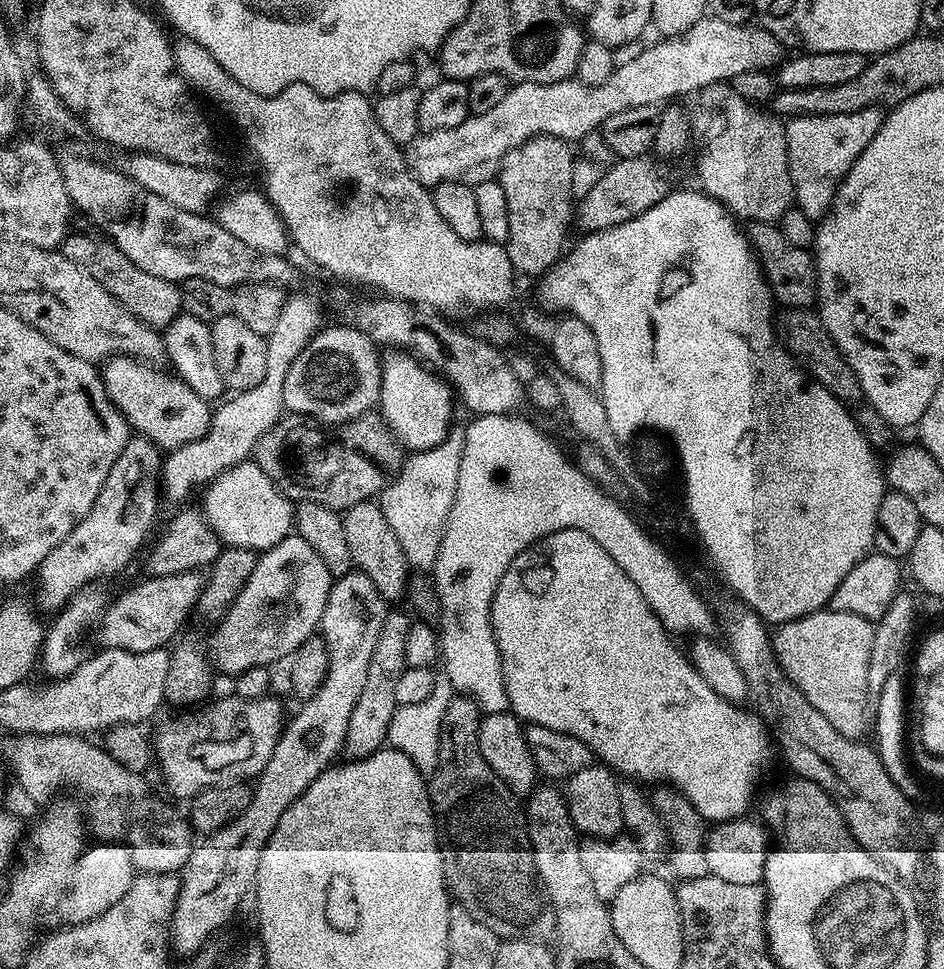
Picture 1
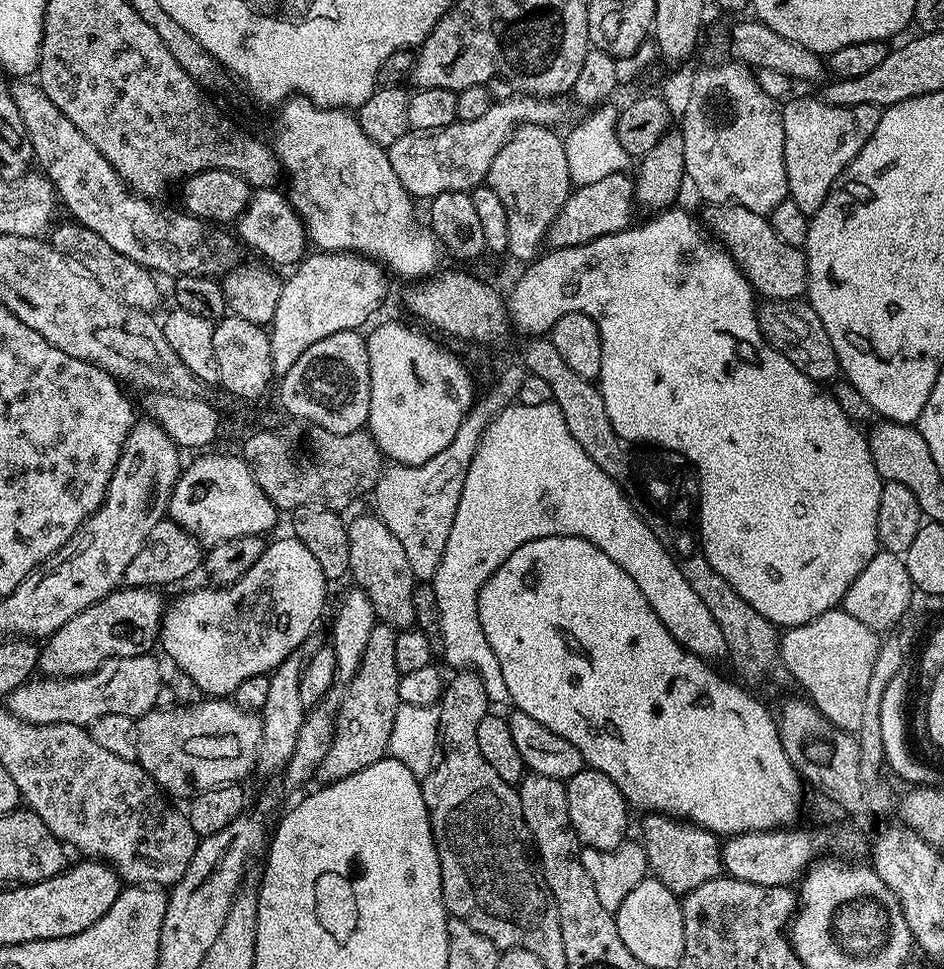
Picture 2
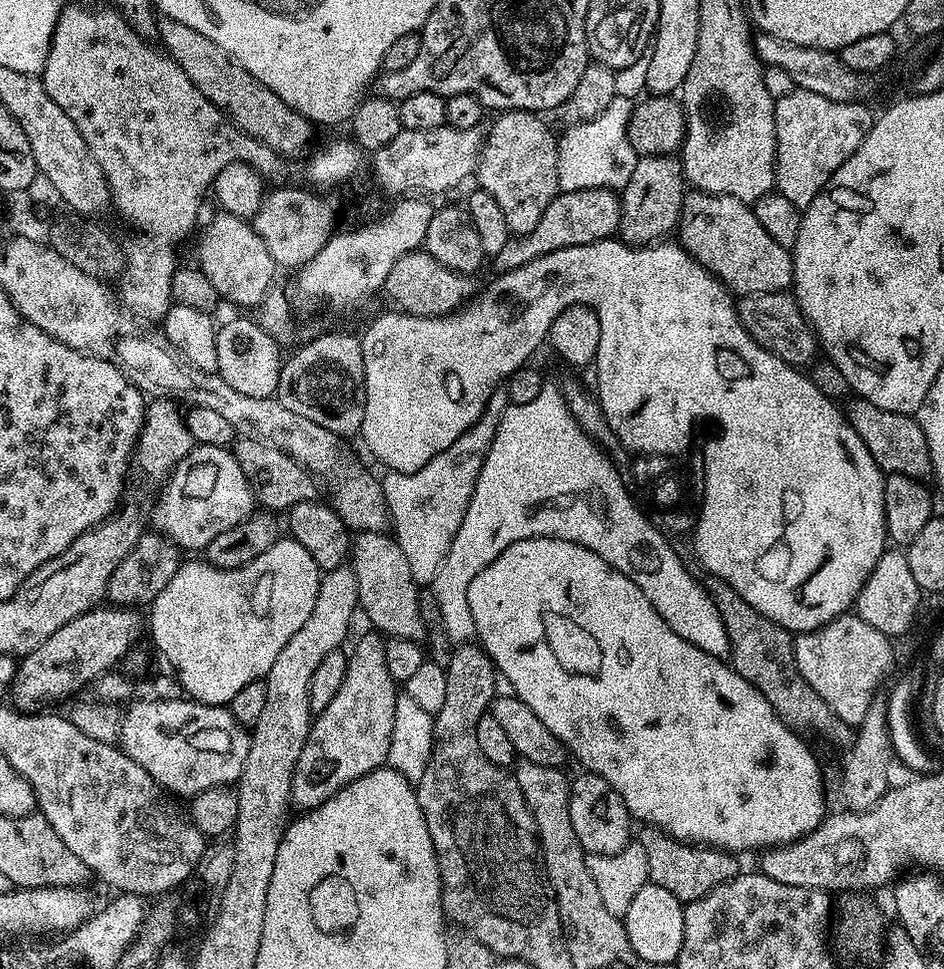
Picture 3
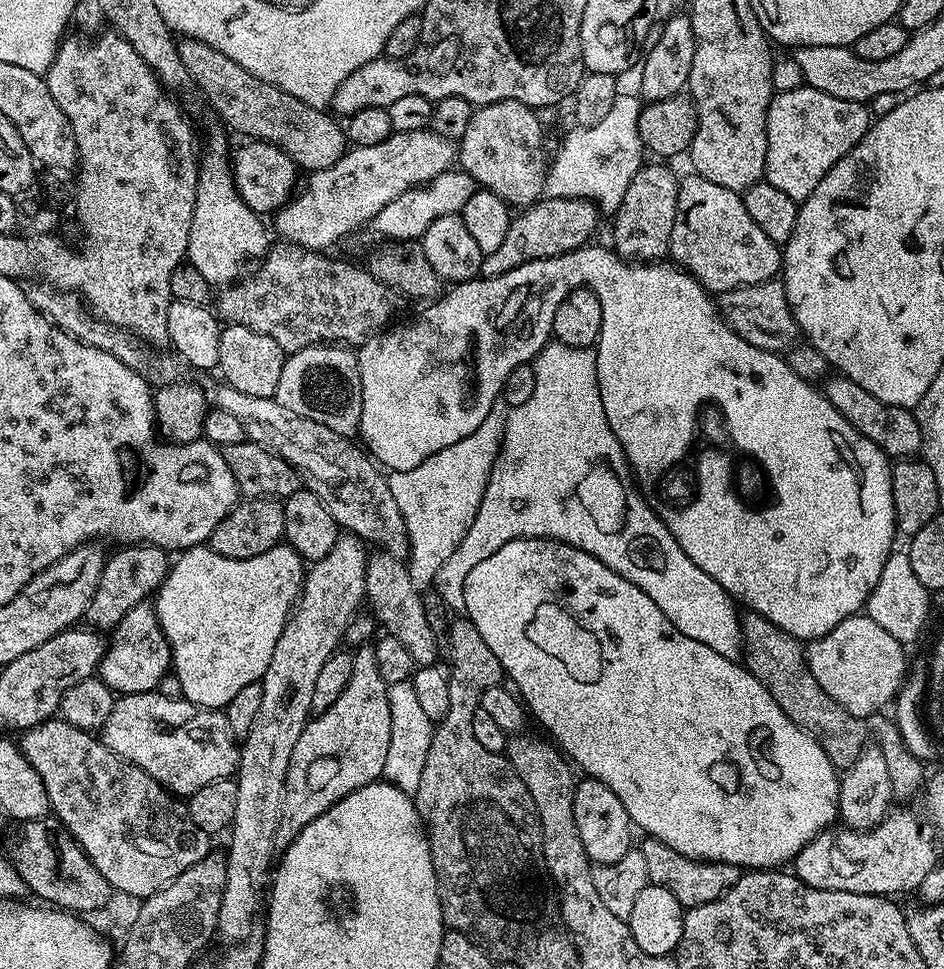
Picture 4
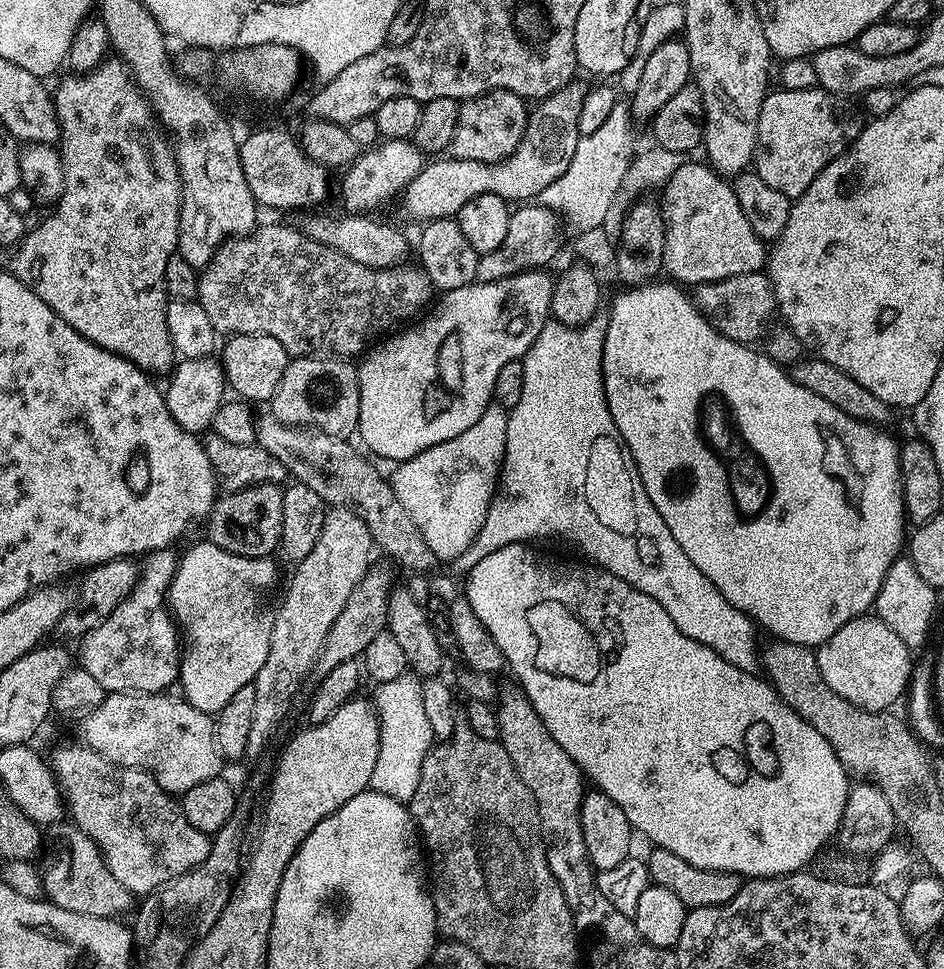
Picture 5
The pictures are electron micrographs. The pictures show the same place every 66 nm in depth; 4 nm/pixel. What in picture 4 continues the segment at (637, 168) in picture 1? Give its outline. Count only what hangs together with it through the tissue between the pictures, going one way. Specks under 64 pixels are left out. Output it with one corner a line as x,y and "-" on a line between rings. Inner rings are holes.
541,198
531,207
513,215
510,226
506,230
506,239
493,252
485,255
480,276
497,276
507,274
526,262
534,262
542,258
554,258
576,248
583,248
596,232
602,213
590,200
578,198

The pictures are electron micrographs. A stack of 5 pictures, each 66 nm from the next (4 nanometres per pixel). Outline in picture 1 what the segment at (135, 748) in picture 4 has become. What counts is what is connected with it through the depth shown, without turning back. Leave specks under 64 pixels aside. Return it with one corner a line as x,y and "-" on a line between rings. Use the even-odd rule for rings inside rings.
229,694
225,700
213,699
165,723
154,736
154,760
158,768
160,764
169,790
188,802
207,788
259,777
266,762
270,762
286,723
284,708
274,697
269,694
257,700
243,700

